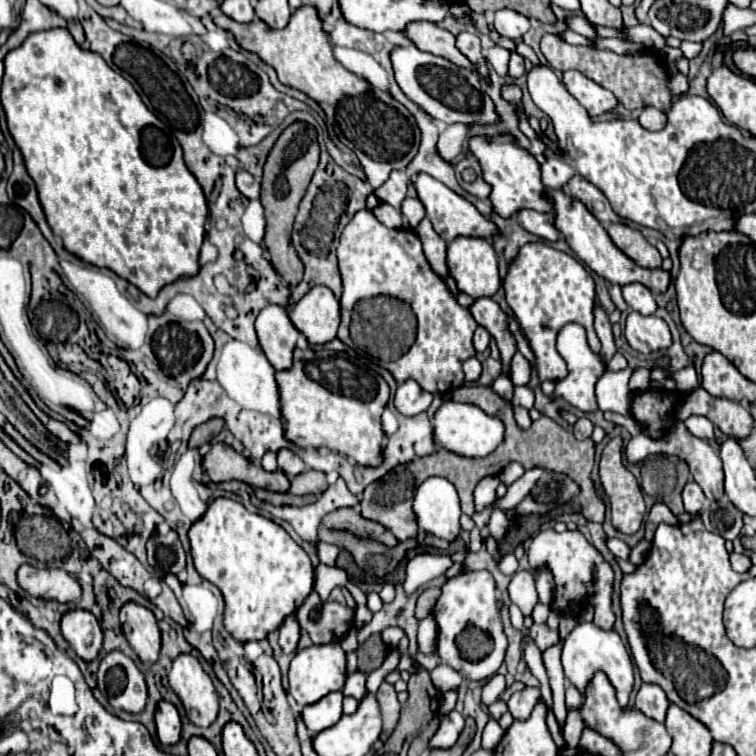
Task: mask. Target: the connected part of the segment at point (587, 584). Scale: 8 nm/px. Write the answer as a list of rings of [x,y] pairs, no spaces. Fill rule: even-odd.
[[[542,530],[538,536],[532,540],[528,548],[528,560],[532,568],[540,568],[544,564],[550,564],[550,570],[556,580],[556,592],[554,592],[554,608],[556,610],[570,610],[578,612],[584,604],[594,606],[594,624],[612,630],[614,626],[614,612],[612,612],[612,582],[614,574],[610,564],[606,564],[600,556],[600,552],[578,532],[554,532],[554,530]],[[596,576],[596,582],[592,584],[590,578]]]

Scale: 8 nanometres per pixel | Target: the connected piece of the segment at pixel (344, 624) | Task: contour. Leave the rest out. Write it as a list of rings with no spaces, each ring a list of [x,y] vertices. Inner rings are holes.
[[[314,590],[296,612],[302,630],[306,630],[314,644],[330,644],[344,638],[354,620],[354,610],[338,602],[322,602]],[[312,608],[320,608],[322,616],[318,622],[310,622],[308,614]]]

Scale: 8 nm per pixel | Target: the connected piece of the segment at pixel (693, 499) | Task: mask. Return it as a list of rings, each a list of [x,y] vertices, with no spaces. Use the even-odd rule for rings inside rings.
[[[690,480],[690,482],[684,486],[682,500],[684,500],[684,508],[686,508],[688,514],[700,514],[702,508],[704,508],[706,496],[704,496],[702,488],[700,488],[694,480]]]

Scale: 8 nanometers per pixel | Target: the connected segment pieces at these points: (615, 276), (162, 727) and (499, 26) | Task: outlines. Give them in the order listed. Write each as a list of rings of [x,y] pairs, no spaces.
[[[548,190],[548,196],[550,196],[550,200],[553,203],[554,216],[556,216],[556,228],[566,238],[566,242],[576,252],[576,256],[592,272],[596,272],[606,282],[618,284],[618,286],[626,286],[626,284],[632,284],[632,282],[640,282],[652,294],[662,294],[662,292],[668,290],[668,286],[670,286],[670,272],[666,272],[662,268],[642,268],[634,260],[630,260],[620,248],[616,248],[616,244],[612,242],[612,238],[608,236],[608,232],[586,210],[586,206],[582,206],[582,202],[578,202],[576,198],[570,198],[570,196],[564,200],[565,194],[561,191]]]
[[[160,700],[156,706],[156,728],[162,744],[176,744],[180,738],[180,714],[174,704]]]
[[[498,10],[494,14],[494,28],[500,36],[516,40],[528,32],[530,20],[516,10]]]

